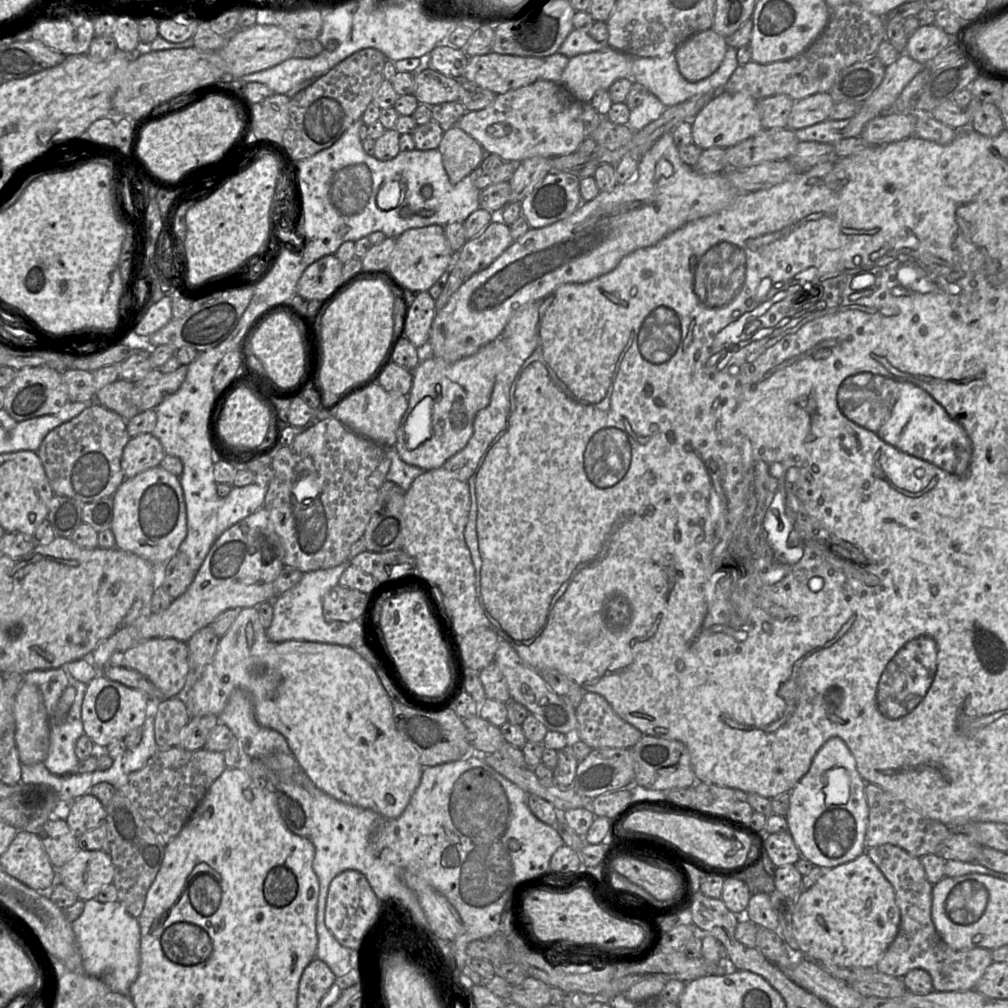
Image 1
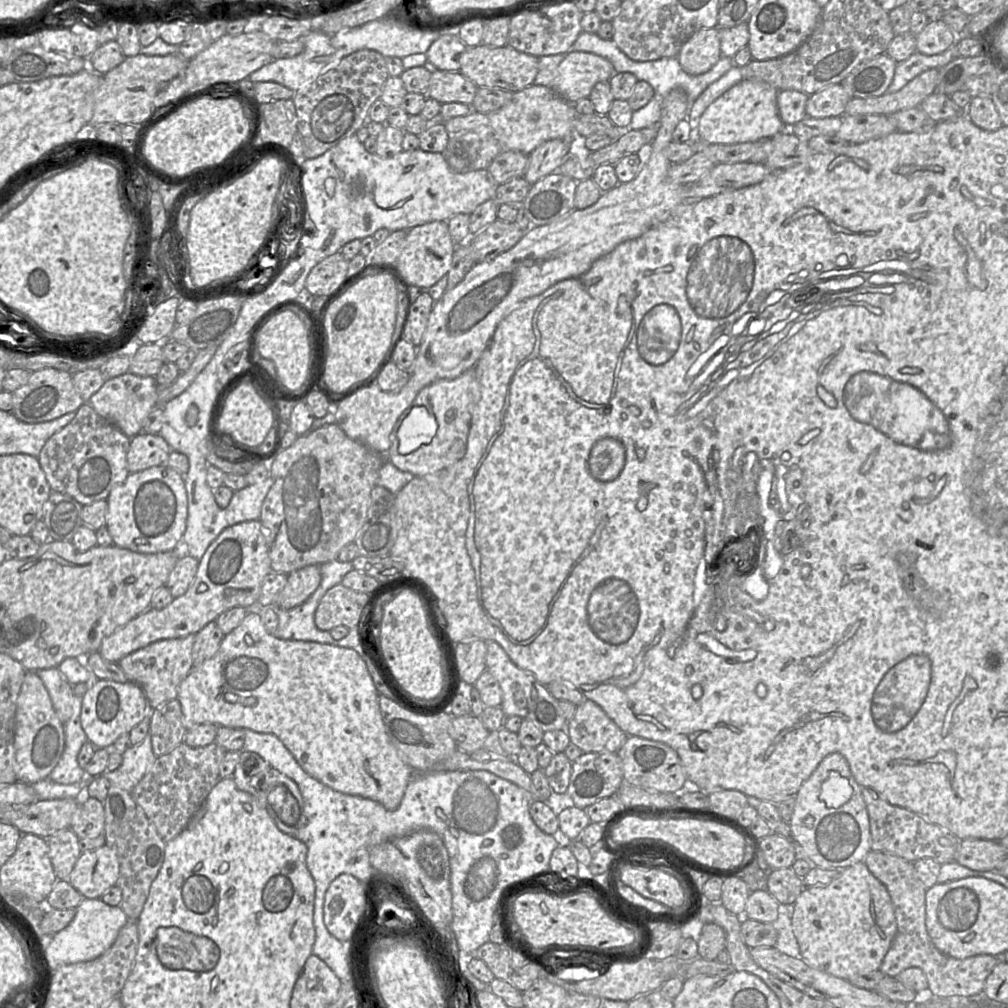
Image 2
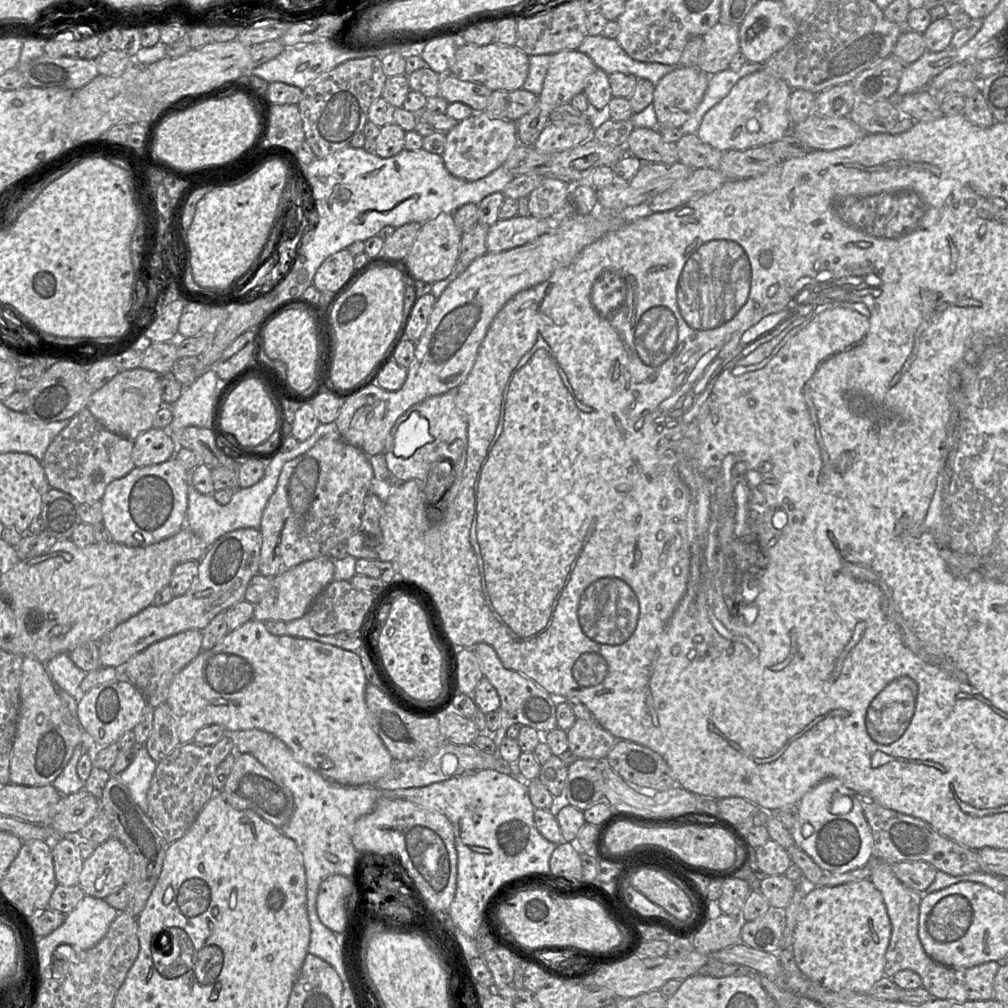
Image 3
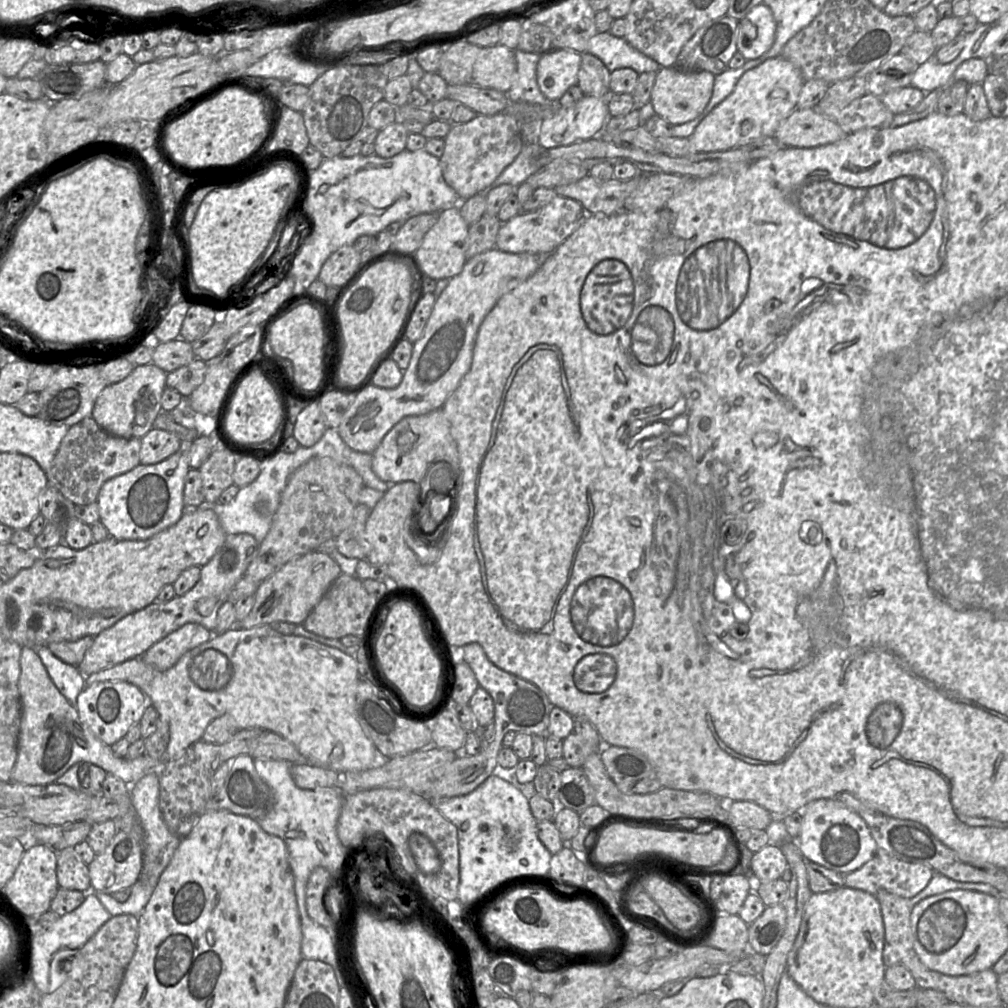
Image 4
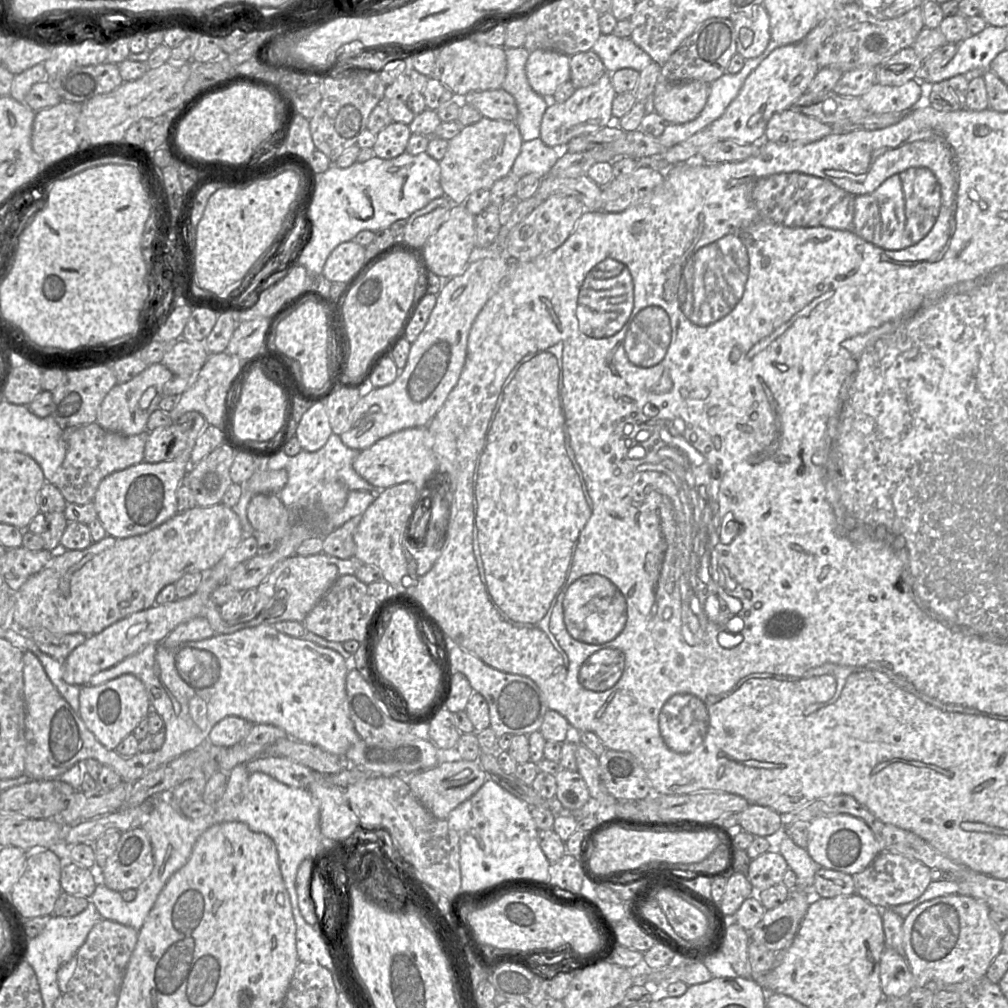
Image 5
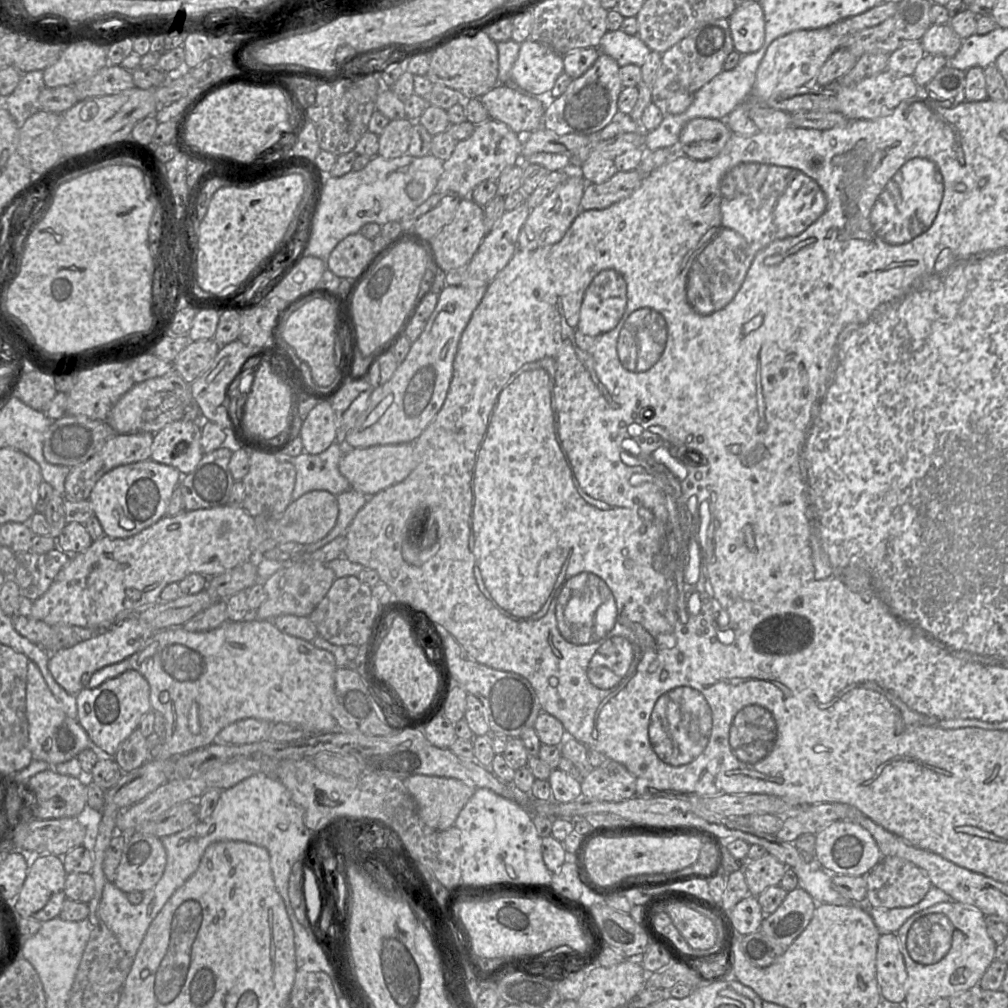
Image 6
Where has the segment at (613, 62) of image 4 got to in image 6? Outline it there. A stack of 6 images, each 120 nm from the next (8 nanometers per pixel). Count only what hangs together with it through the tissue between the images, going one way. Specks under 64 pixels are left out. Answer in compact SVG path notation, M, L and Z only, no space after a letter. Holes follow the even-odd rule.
M620 29L607 31L601 38L598 49L612 57L620 67L630 64L641 67L651 52L638 35L628 35Z

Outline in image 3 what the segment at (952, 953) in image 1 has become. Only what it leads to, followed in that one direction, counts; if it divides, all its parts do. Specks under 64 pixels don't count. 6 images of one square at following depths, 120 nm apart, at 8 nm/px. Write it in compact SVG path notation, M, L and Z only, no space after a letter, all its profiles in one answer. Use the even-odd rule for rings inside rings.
M872 858L868 865L871 870L870 881L882 894L891 922L891 937L885 953L885 976L892 977L901 970L912 970L920 976L922 986L936 999L957 1002L994 999L994 977L1002 962L989 961L969 968L952 968L933 960L925 952L918 936L919 909L923 894L902 884L893 873L890 863Z

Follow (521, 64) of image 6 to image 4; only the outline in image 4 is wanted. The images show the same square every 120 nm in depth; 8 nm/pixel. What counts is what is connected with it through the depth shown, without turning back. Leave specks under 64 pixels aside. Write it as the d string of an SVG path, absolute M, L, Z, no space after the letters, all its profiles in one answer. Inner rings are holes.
M568 49L548 51L540 56L536 80L549 102L557 102L573 85L577 85L582 54Z

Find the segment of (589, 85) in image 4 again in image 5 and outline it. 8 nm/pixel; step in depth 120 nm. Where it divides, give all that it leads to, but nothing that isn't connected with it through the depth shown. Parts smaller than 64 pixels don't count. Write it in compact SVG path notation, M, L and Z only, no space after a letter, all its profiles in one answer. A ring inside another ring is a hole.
M592 50L570 56L570 79L575 88L589 86L606 72L605 67Z

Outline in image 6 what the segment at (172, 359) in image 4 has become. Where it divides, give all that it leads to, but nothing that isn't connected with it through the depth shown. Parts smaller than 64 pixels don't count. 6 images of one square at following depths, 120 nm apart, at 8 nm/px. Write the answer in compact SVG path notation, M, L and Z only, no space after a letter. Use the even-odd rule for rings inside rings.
M214 339L192 341L175 357L173 369L191 384L209 367L219 348Z

